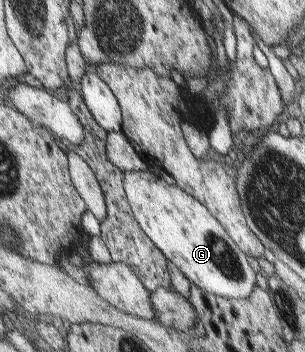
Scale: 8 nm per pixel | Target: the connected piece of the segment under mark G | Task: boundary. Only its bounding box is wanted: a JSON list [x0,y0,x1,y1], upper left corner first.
[122,170,255,299]

